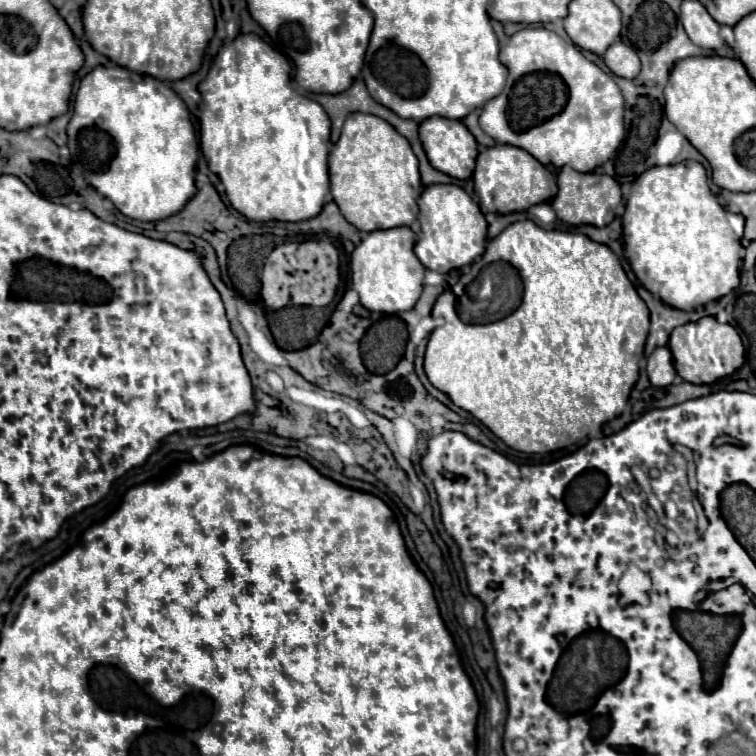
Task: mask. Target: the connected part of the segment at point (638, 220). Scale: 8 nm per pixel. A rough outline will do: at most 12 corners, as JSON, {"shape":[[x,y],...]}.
{"shape":[[702,164],[654,166],[622,216],[636,278],[690,312],[738,286],[745,218]]}

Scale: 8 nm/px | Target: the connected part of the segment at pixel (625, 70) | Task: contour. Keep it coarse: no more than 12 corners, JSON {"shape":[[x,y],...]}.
{"shape":[[614,42],[604,64],[620,78],[636,78],[640,60],[634,48]]}

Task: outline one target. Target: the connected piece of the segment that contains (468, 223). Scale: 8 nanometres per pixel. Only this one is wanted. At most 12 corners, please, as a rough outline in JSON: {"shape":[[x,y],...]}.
{"shape":[[454,184],[418,198],[418,260],[450,272],[484,254],[486,218]]}

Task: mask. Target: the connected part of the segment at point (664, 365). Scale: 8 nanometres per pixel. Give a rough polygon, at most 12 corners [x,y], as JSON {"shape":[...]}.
{"shape":[[656,348],[646,364],[652,386],[670,386],[672,352]]}

